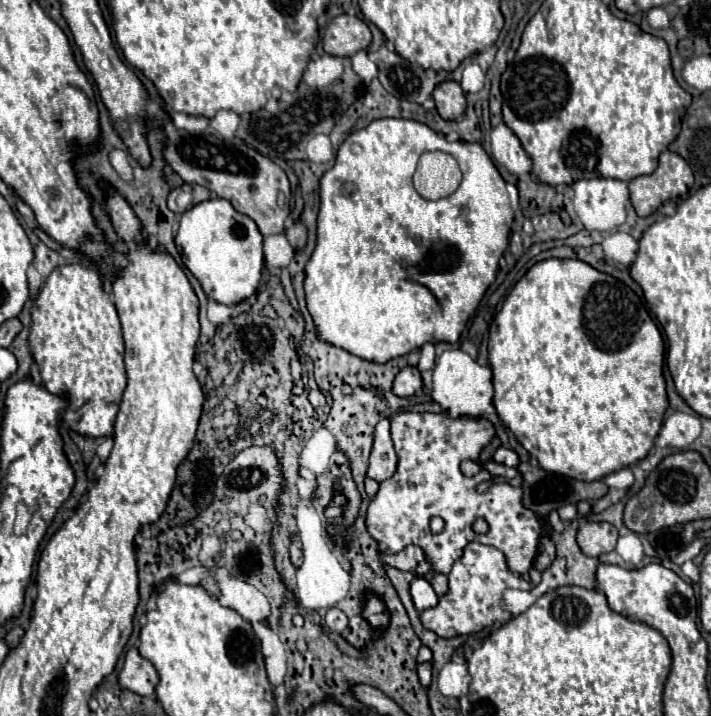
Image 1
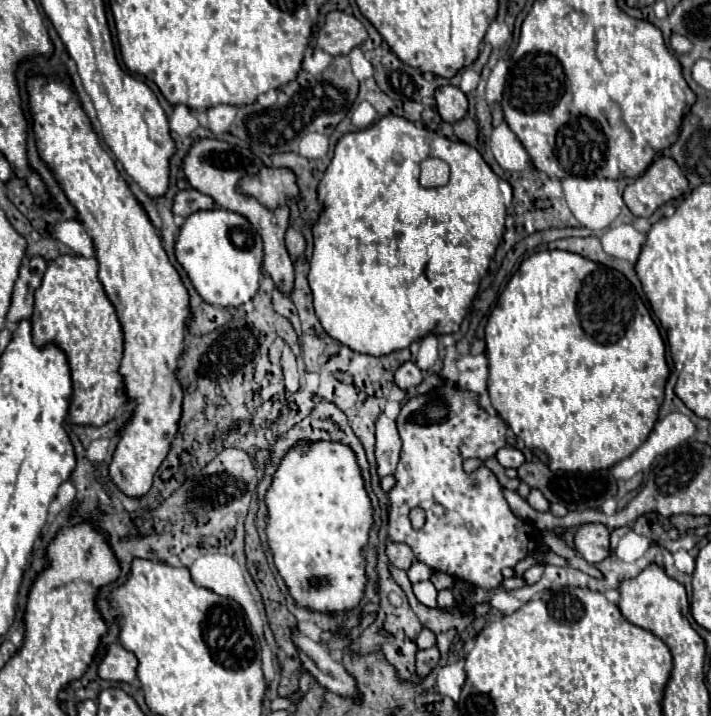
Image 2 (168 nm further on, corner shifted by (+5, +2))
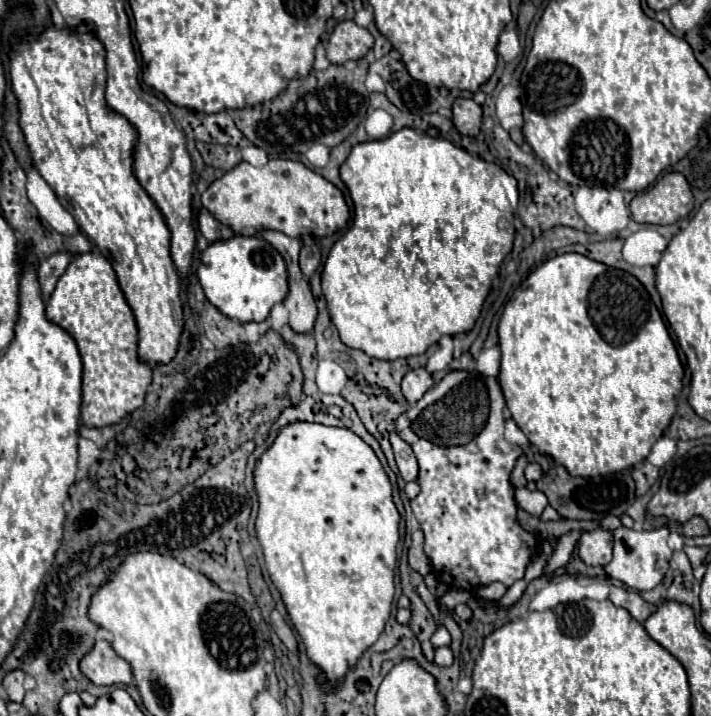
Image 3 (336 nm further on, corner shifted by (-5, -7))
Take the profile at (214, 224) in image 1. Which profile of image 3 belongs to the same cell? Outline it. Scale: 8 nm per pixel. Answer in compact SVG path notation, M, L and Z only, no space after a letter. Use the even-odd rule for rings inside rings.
M233 235L225 241L213 241L201 251L197 277L211 305L223 315L241 323L263 321L275 303L287 295L287 269L279 251L261 237Z

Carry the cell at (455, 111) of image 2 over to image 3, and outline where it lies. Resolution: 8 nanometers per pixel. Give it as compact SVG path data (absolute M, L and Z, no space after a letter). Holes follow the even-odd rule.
M455 99L451 111L453 125L461 135L475 137L481 131L481 107L473 99Z

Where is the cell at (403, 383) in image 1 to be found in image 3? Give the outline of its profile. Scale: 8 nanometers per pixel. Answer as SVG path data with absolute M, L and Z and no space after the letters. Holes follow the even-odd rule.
M423 367L409 371L409 373L403 377L403 383L401 383L403 395L405 395L405 399L407 399L411 405L415 405L431 387L433 387L433 379L431 379L431 375L427 373L427 369L423 369Z

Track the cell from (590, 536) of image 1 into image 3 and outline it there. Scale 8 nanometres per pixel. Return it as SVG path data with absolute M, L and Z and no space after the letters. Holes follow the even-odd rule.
M605 529L587 531L579 539L579 557L593 567L603 567L611 561L613 535Z

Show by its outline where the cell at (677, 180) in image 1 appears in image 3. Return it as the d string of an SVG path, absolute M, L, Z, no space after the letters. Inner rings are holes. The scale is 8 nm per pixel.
M681 173L663 175L651 189L631 201L633 221L669 225L691 213L695 205L687 179Z

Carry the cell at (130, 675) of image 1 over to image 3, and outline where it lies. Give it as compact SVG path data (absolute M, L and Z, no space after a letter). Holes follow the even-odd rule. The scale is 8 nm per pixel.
M107 641L95 643L95 649L81 661L81 669L95 685L129 685L133 681L131 665Z

